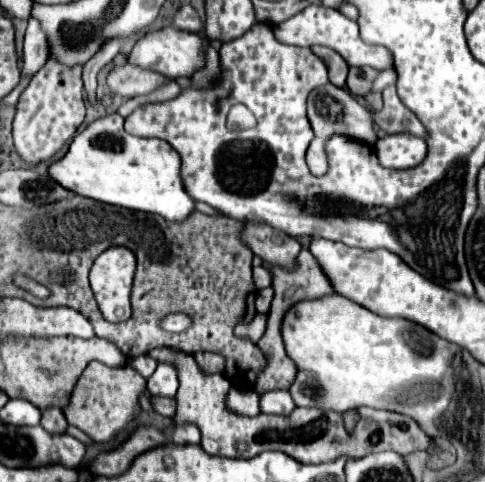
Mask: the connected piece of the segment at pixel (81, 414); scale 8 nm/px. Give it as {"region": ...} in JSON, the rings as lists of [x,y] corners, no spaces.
{"region":[[[88,364],[84,376],[80,376],[72,400],[64,410],[68,424],[80,428],[96,442],[114,440],[140,412],[138,396],[146,392],[146,378],[136,372],[134,366],[126,364],[122,368],[108,368],[104,364]]]}

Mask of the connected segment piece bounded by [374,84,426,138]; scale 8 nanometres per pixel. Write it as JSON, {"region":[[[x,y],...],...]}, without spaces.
{"region":[[[386,86],[382,90],[382,98],[384,98],[384,108],[380,112],[374,114],[374,122],[382,128],[382,130],[394,130],[394,132],[408,132],[414,134],[418,138],[426,136],[424,124],[418,120],[418,116],[414,116],[398,98],[396,94],[396,86]]]}

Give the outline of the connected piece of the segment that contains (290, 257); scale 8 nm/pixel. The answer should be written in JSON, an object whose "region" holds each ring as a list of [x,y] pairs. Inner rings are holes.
{"region":[[[246,224],[244,242],[248,242],[248,248],[252,248],[264,262],[284,270],[296,270],[296,256],[302,250],[296,238],[268,228],[266,224]]]}

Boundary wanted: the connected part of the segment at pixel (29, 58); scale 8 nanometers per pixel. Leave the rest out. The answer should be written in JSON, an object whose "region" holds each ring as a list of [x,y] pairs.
{"region":[[[32,18],[26,28],[24,38],[24,54],[22,54],[24,66],[20,70],[20,78],[34,76],[48,60],[48,44],[44,44],[44,34],[40,32],[40,24]]]}

